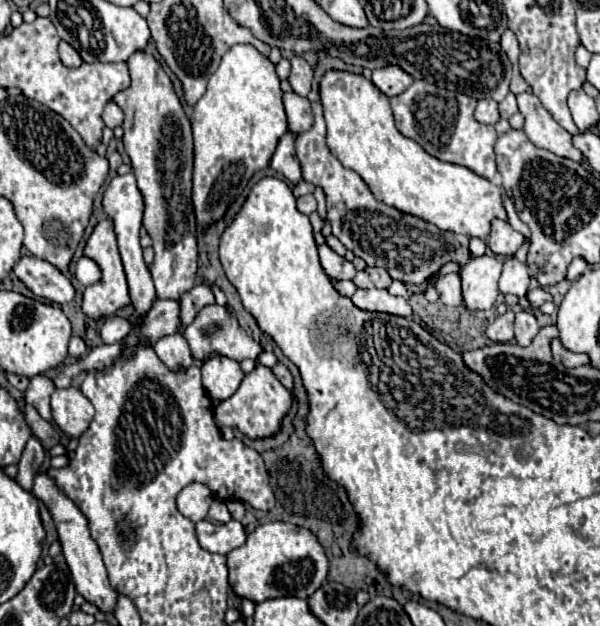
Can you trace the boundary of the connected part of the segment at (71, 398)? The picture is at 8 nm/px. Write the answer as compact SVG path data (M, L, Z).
M77 387L55 389L51 395L51 409L53 421L71 439L79 439L85 433L85 427L89 427L95 413L89 399L85 399Z

